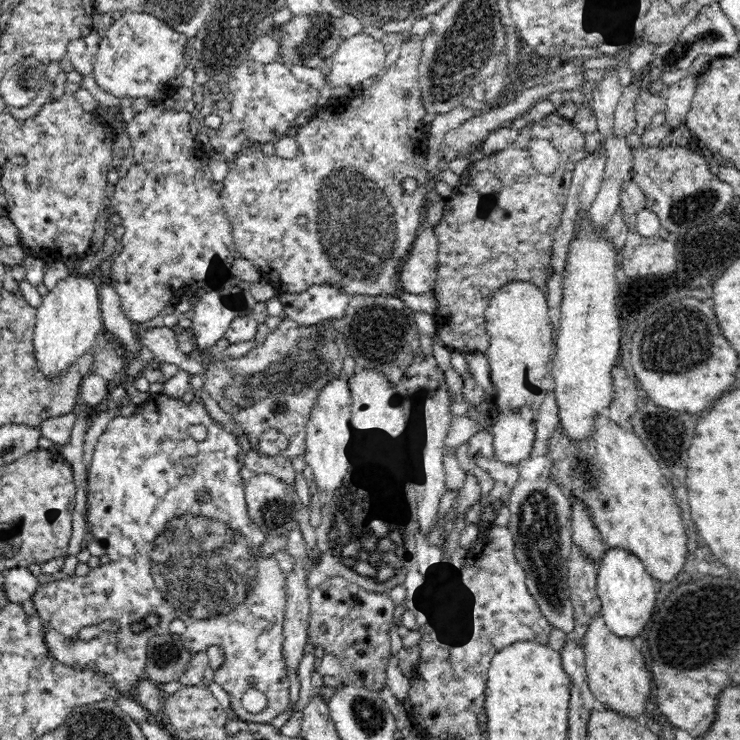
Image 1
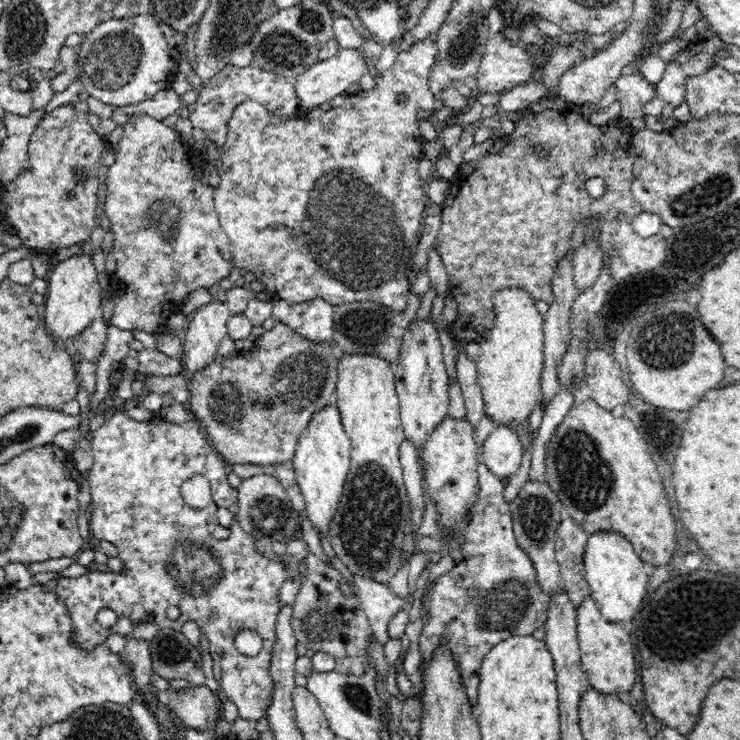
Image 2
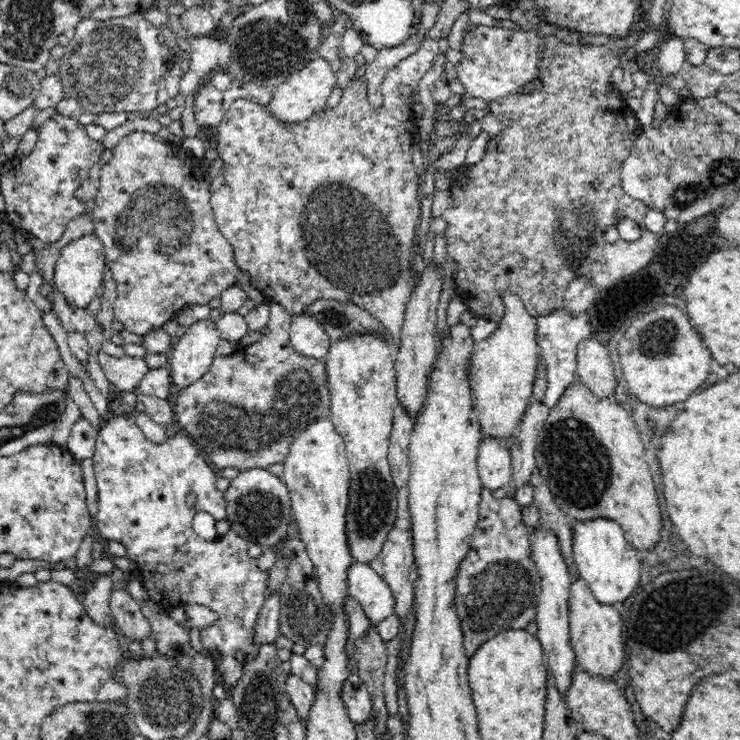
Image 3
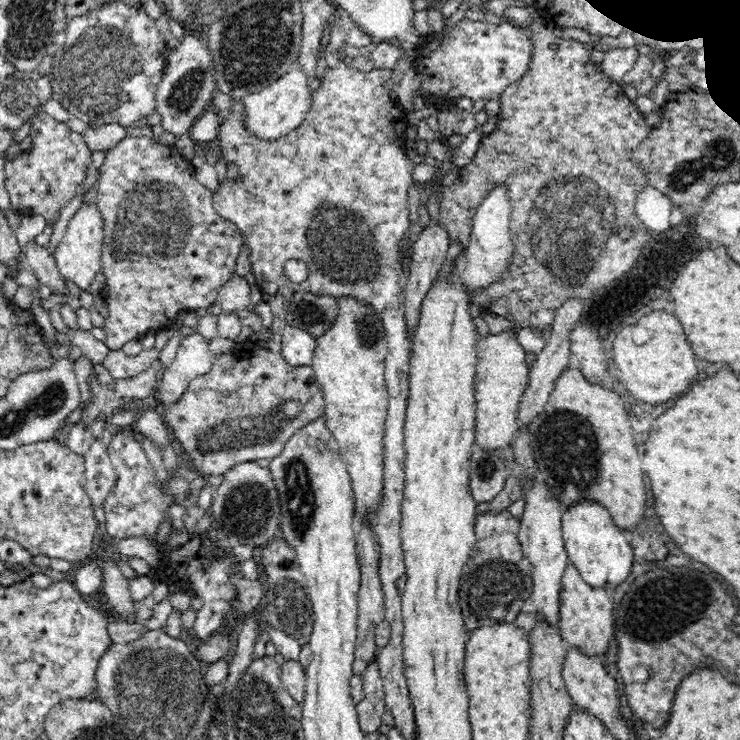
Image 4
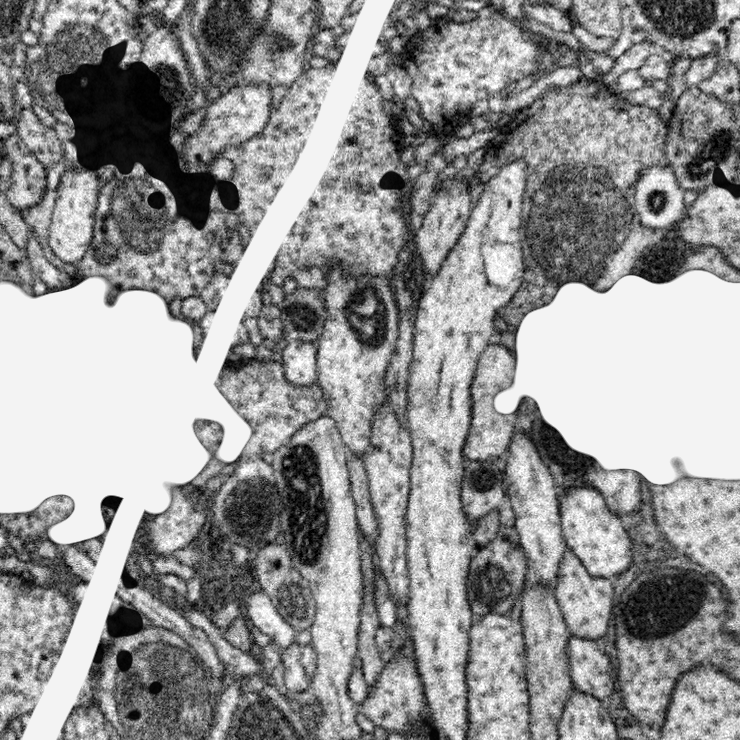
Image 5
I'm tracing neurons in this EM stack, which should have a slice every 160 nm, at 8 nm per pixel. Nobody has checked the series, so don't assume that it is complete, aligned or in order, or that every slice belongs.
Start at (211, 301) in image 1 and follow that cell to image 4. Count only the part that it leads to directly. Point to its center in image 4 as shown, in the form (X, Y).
(193, 357)

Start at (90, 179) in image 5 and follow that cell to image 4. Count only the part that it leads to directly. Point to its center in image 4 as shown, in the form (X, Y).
(79, 254)

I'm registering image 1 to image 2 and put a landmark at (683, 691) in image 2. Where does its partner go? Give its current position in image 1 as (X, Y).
(683, 691)

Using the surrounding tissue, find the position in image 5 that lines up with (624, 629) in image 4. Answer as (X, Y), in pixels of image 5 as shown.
(632, 633)

